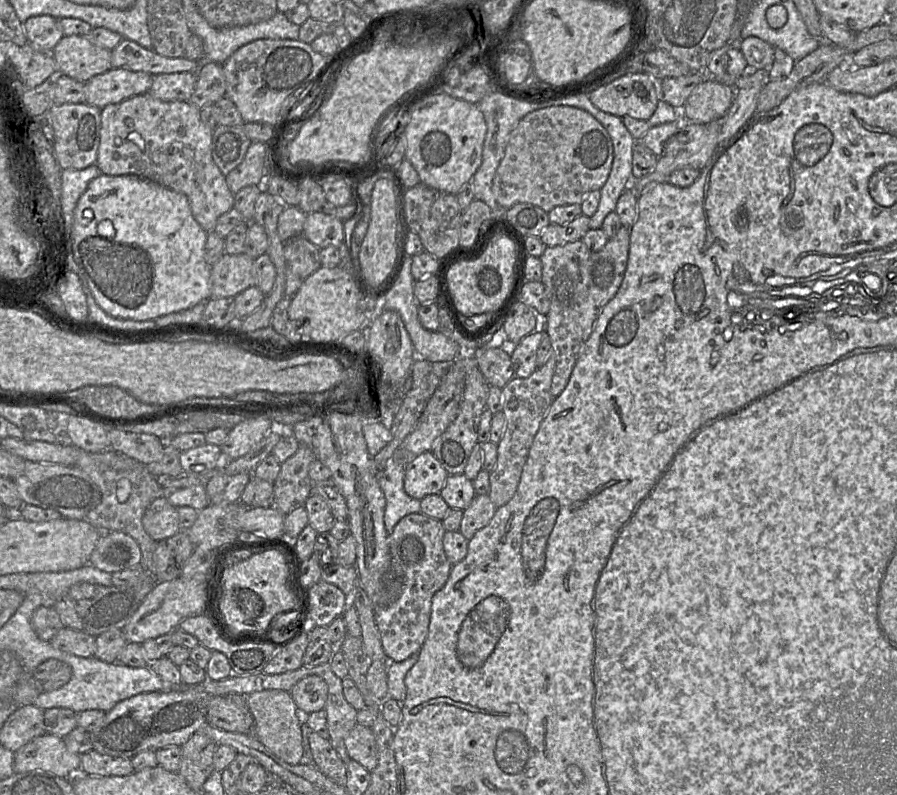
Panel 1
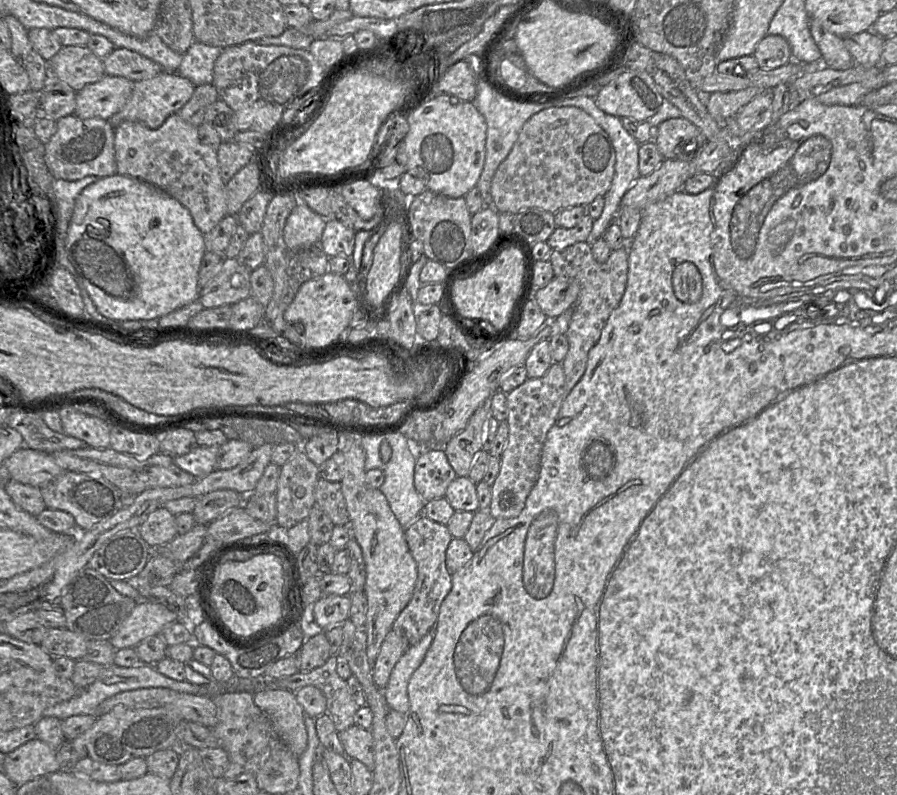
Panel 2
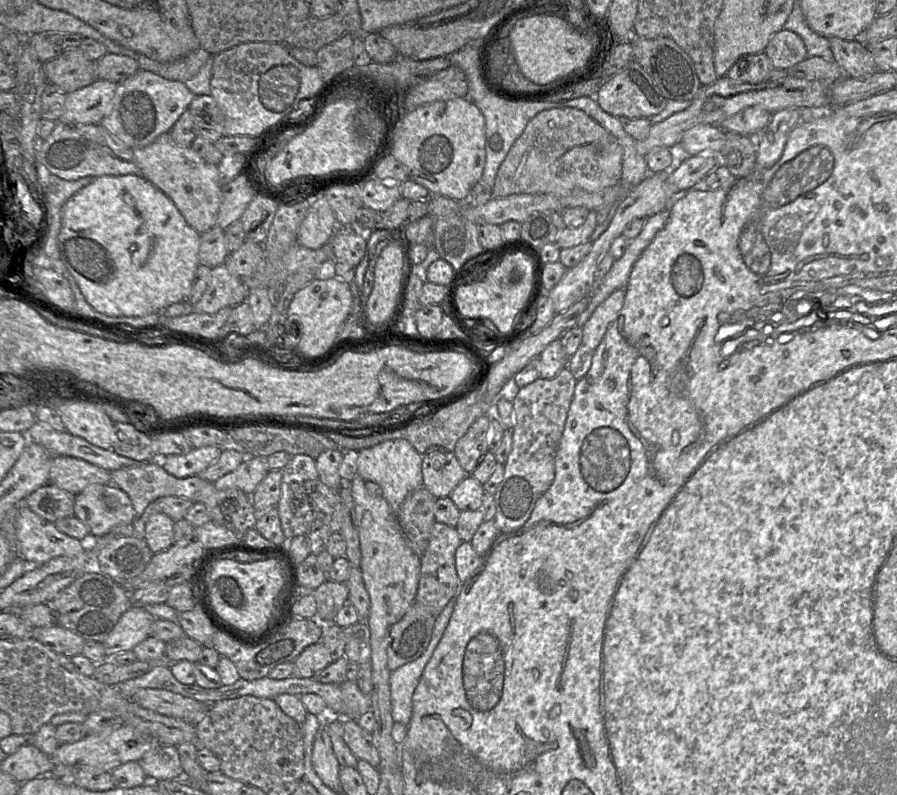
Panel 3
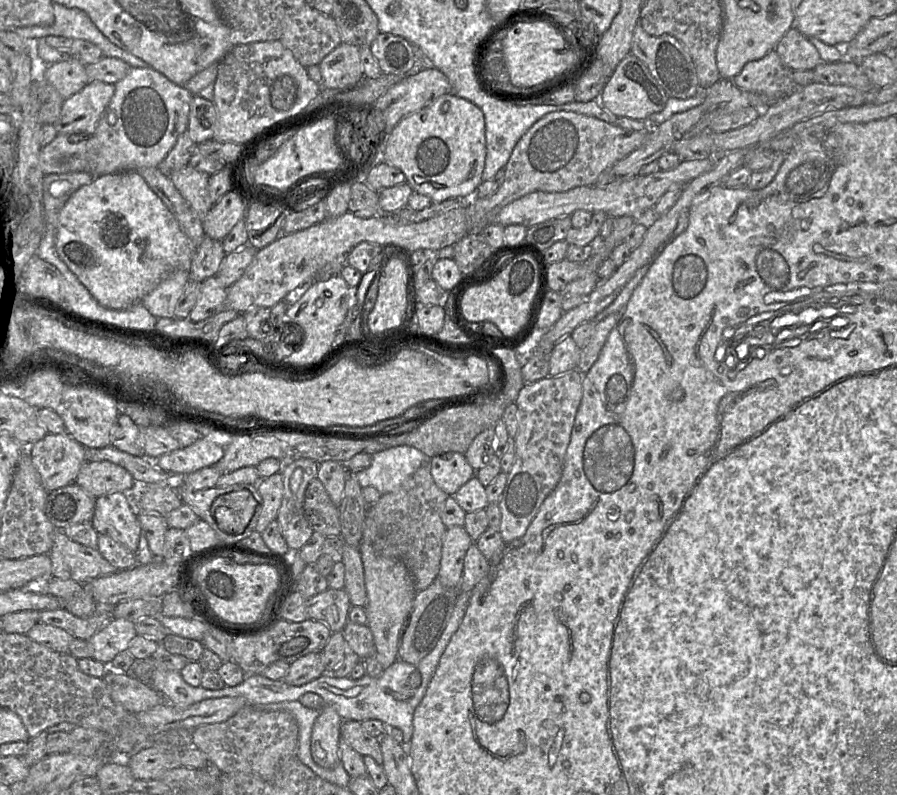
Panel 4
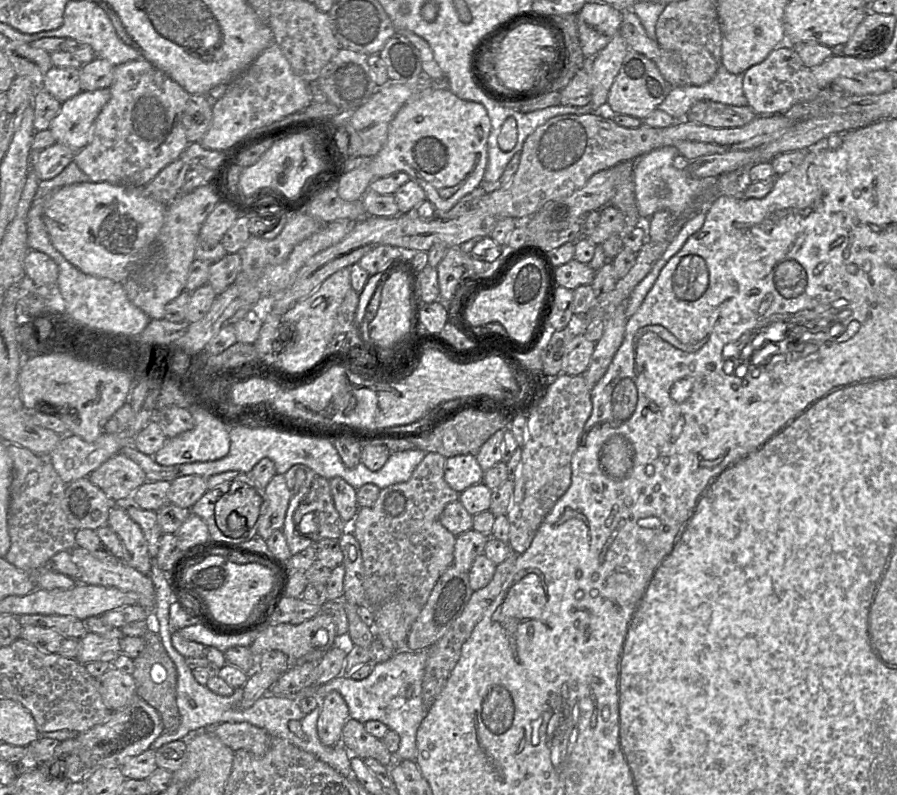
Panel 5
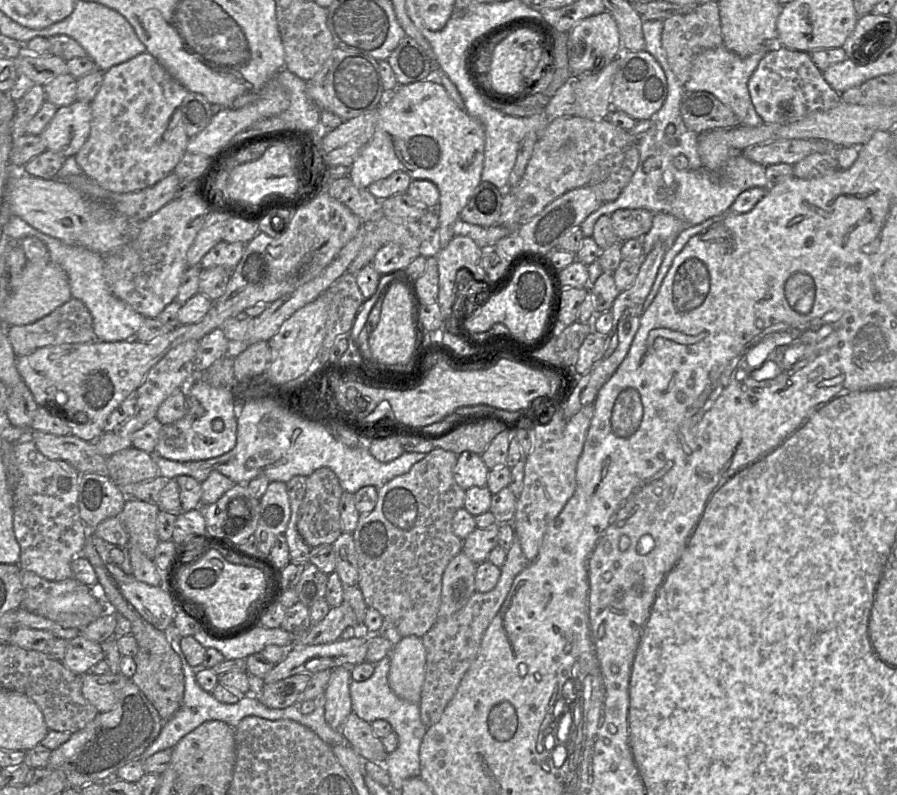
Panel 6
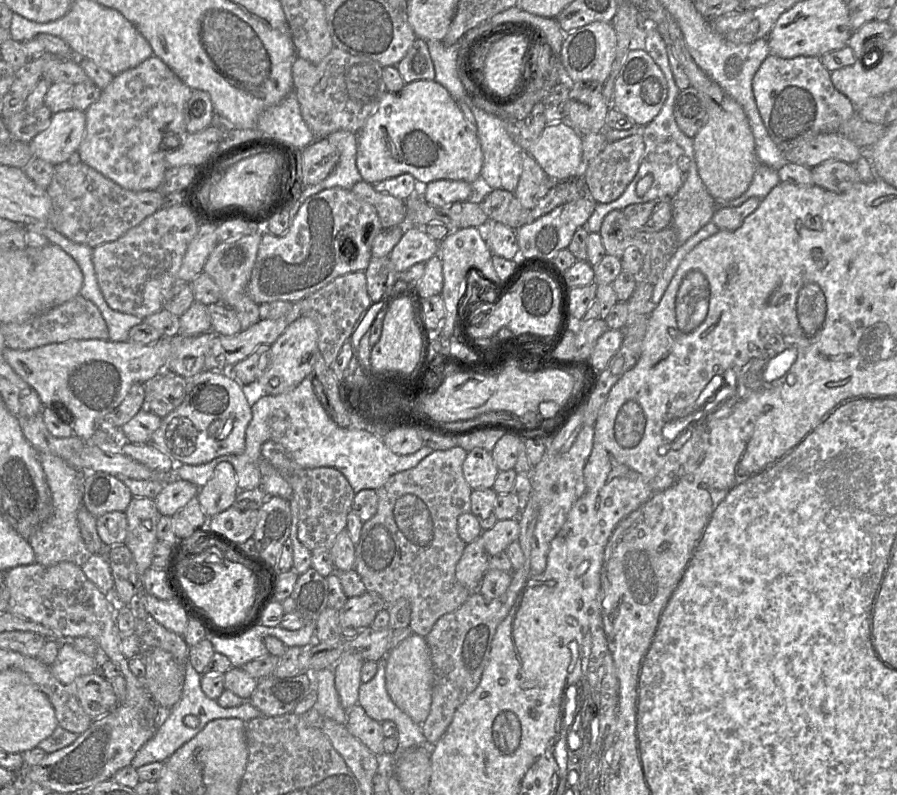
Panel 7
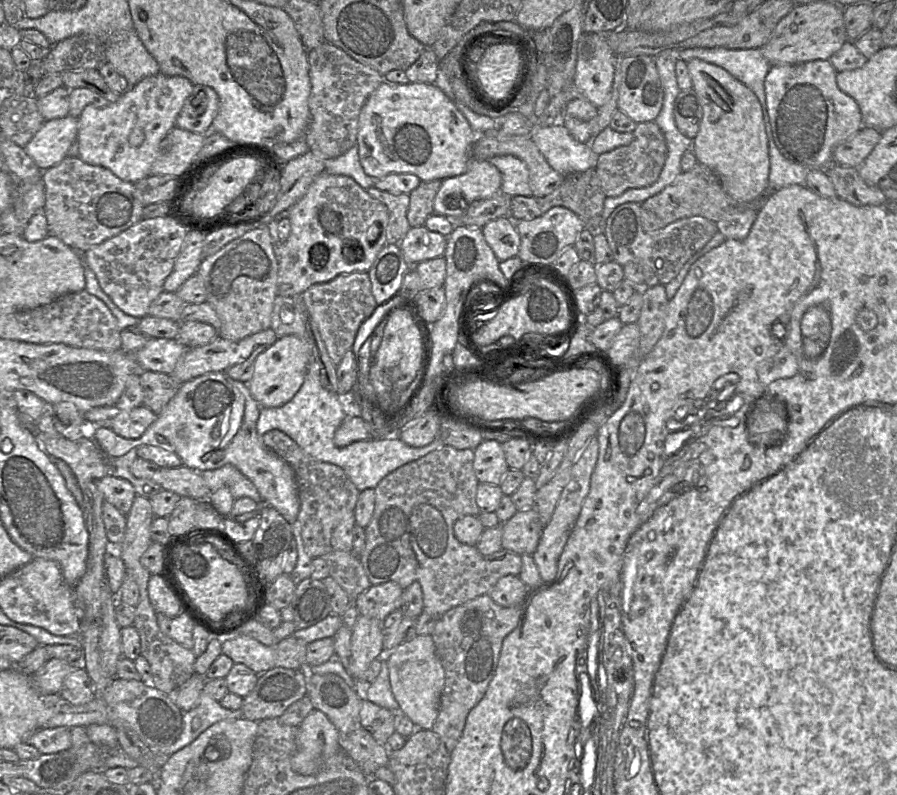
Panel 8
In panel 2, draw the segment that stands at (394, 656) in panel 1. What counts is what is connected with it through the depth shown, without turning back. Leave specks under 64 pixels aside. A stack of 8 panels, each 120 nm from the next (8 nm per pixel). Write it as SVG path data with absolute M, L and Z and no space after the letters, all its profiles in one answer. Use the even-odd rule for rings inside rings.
M420 515L404 532L409 551L417 564L413 595L395 619L392 630L400 631L409 645L416 645L435 626L440 606L452 588L452 573L447 568L446 550L453 536L444 524Z

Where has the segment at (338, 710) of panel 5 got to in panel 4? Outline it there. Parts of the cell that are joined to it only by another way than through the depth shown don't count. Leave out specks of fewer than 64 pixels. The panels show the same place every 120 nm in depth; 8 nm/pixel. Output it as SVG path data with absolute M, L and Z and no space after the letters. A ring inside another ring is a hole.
M324 705L315 720L311 736L311 755L314 762L323 768L332 768L339 761L342 718L337 711Z

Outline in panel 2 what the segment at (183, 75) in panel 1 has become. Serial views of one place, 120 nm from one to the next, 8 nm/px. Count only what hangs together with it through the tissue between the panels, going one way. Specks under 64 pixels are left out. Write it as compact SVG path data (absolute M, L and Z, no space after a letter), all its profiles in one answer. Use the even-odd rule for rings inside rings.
M162 72L152 78L136 81L125 106L108 121L113 128L124 121L136 121L151 129L157 129L170 115L177 113L190 100L195 88L190 80L178 73Z

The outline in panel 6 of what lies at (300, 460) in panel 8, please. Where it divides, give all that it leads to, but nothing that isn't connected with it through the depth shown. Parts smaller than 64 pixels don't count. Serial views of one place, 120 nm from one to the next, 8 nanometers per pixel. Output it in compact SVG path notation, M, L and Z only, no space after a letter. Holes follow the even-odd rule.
M329 468L317 469L307 477L306 491L298 511L297 520L297 531L307 546L332 545L343 532L339 511L340 498L343 492L336 474Z

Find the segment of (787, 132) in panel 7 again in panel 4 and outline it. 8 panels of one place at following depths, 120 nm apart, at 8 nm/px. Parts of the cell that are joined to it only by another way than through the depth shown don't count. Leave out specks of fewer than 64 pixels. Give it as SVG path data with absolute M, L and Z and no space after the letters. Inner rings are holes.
M774 50L759 60L746 63L732 82L739 89L761 95L770 103L778 102L798 88L792 79L792 70Z

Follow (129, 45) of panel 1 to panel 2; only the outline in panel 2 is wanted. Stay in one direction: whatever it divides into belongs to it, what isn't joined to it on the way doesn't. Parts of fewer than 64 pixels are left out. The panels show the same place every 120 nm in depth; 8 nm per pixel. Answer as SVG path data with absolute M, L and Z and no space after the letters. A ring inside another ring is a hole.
M116 48L103 59L106 75L124 77L133 82L149 79L163 72L155 61L126 48Z

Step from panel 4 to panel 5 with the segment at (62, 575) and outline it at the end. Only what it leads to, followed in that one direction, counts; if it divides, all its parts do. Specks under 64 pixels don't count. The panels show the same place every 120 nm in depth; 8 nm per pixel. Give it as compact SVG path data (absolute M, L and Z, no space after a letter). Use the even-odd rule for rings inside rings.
M75 547L71 551L72 559L78 567L77 583L102 585L118 588L126 592L135 592L138 594L138 604L150 612L150 618L155 607L155 587L148 575L144 575L135 568L127 565L124 561L104 562L95 558L80 547Z

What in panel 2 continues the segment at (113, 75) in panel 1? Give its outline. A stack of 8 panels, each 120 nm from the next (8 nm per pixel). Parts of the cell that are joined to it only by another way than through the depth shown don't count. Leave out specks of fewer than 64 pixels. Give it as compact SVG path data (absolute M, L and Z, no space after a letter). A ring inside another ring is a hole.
M105 74L99 81L86 85L76 93L74 114L81 119L108 120L125 106L133 87L131 80Z

